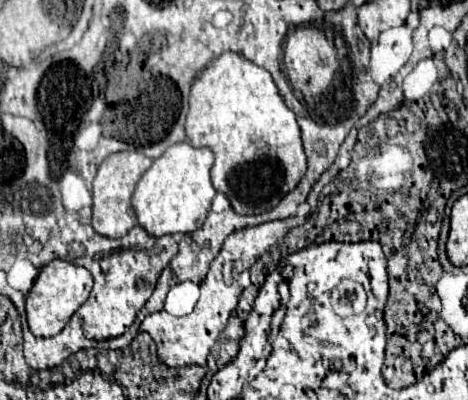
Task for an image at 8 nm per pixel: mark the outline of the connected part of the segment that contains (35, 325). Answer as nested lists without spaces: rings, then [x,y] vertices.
[[[61,258],[47,262],[39,270],[39,274],[33,282],[33,288],[27,294],[25,310],[27,310],[29,330],[41,338],[49,338],[49,336],[59,334],[65,328],[65,324],[69,322],[69,318],[77,312],[77,308],[89,298],[91,286],[93,286],[93,276],[83,266],[75,266],[75,264],[61,260]]]

